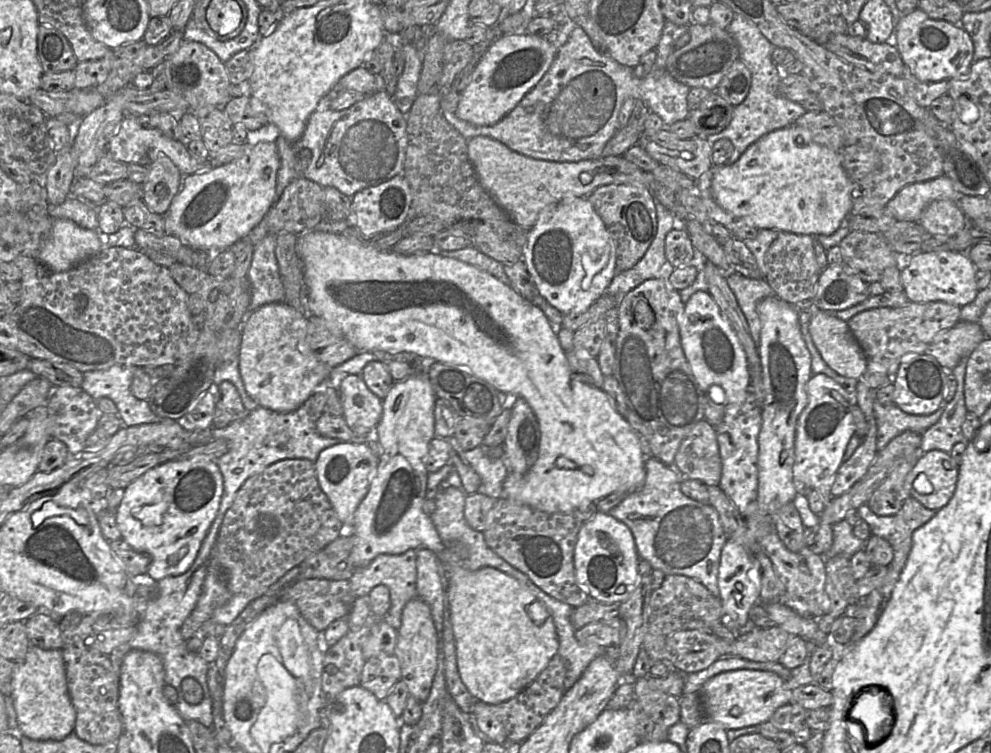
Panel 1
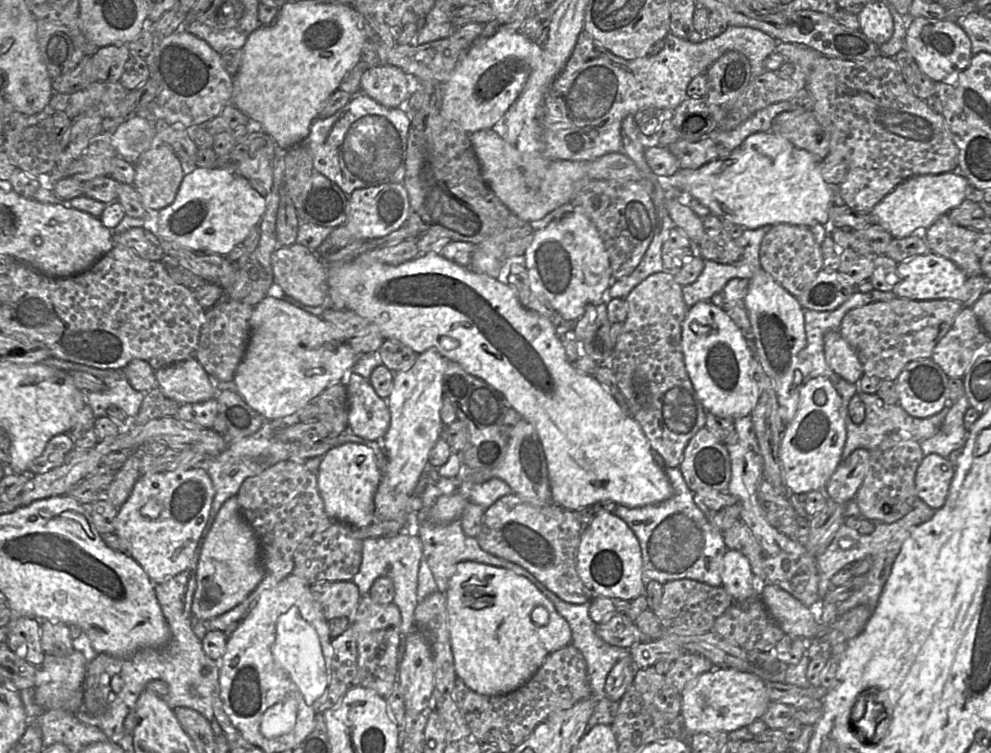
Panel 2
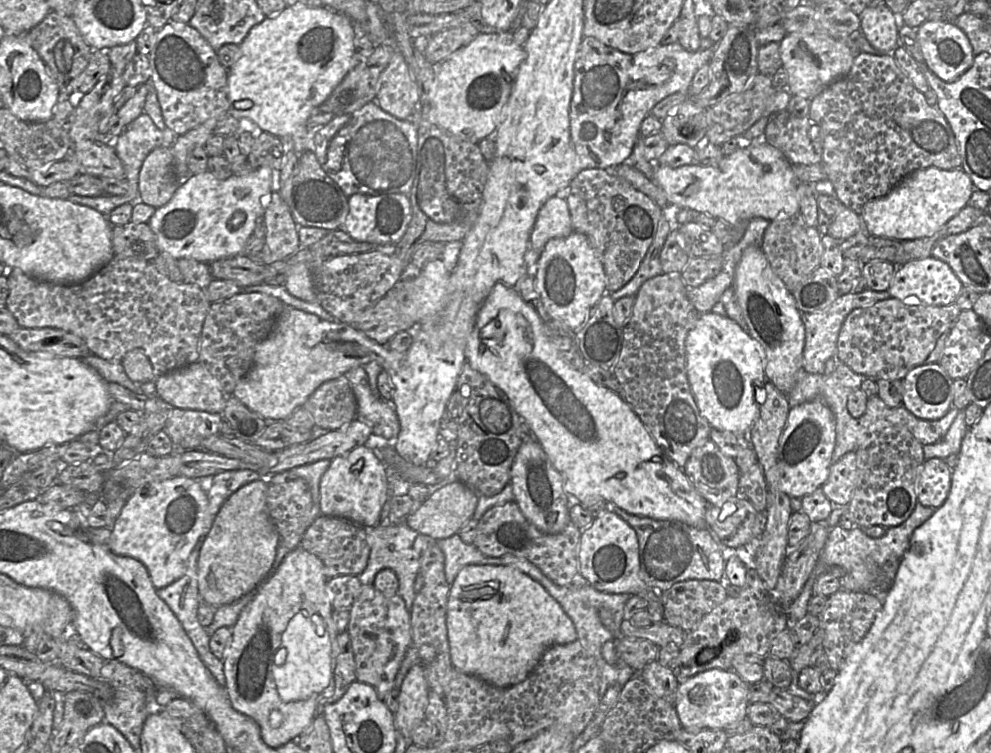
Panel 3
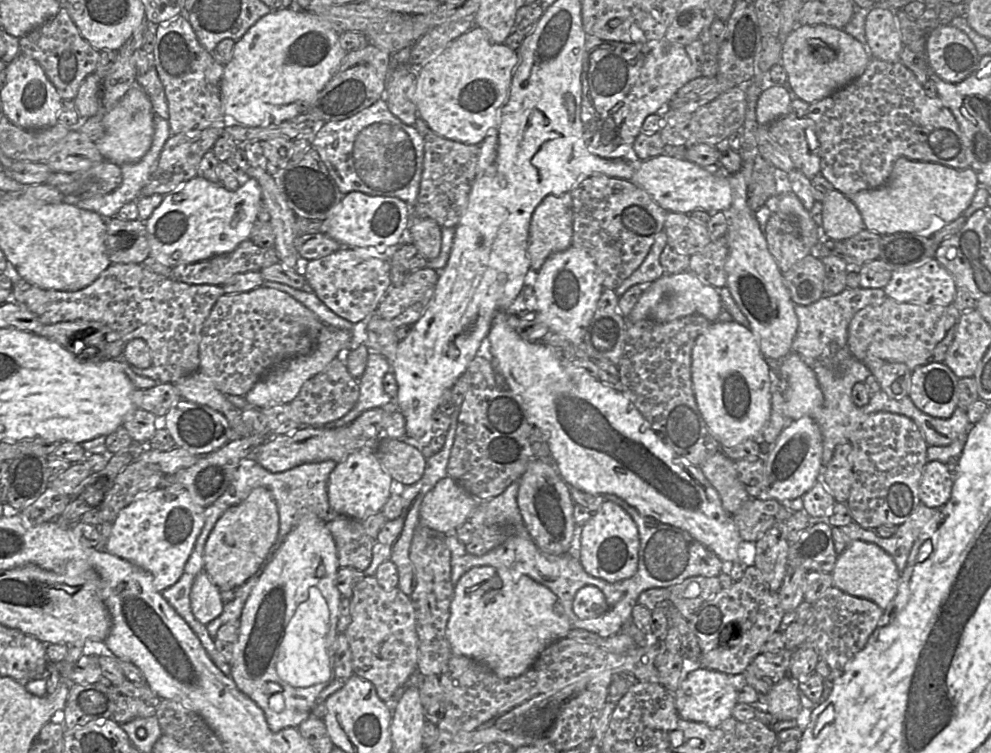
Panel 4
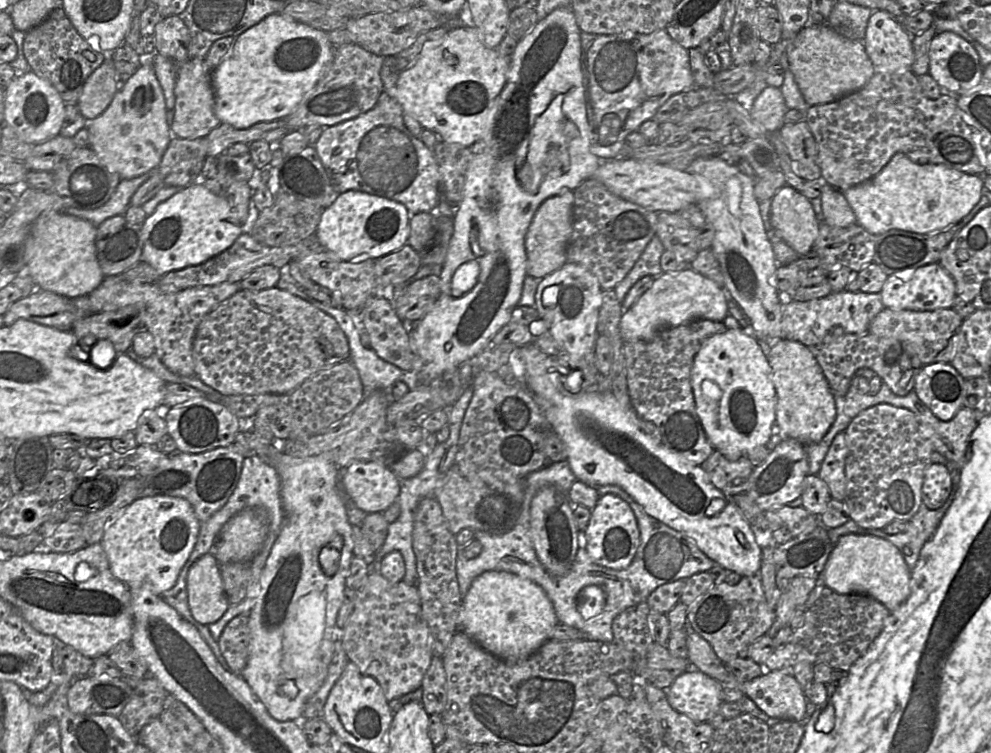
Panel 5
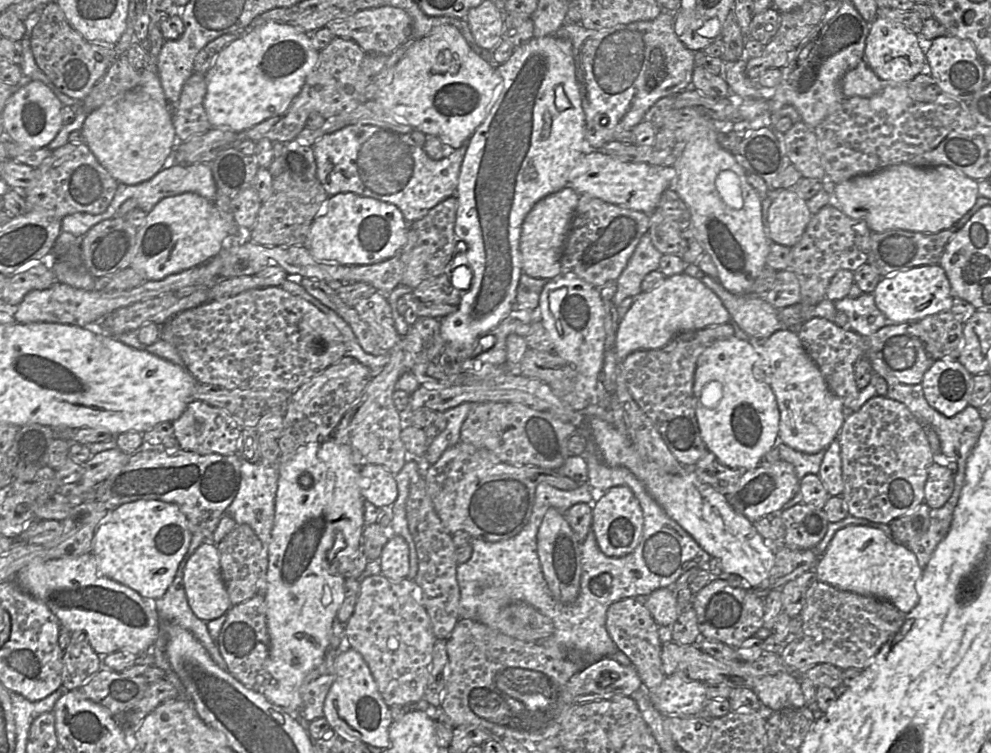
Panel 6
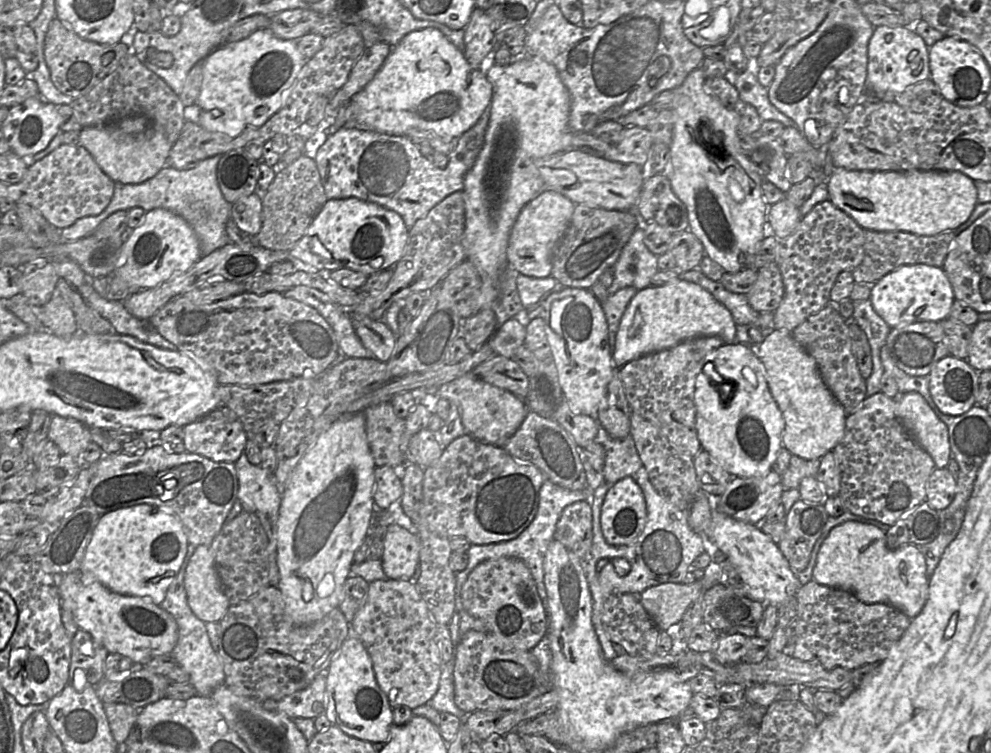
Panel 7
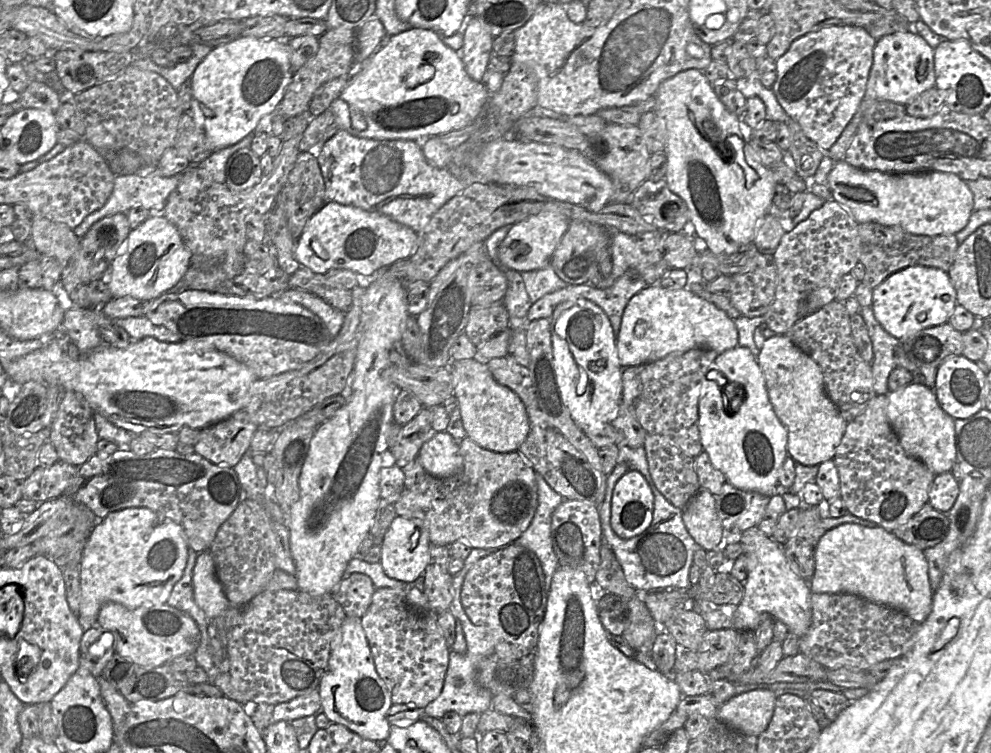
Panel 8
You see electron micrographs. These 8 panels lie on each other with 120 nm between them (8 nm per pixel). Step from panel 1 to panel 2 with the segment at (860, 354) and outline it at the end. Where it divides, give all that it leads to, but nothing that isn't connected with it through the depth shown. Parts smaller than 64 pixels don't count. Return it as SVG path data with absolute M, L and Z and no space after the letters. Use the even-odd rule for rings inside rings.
M839 331L824 335L825 359L832 371L849 383L858 383L864 374L855 350L844 340Z

